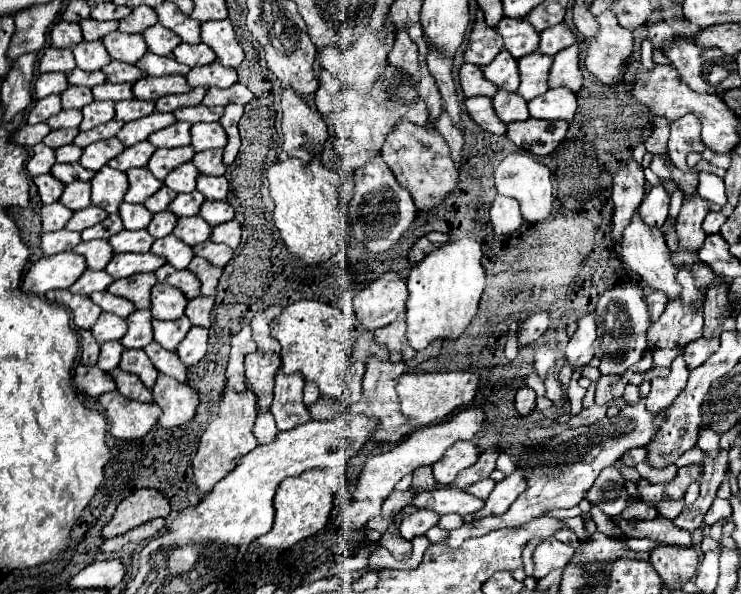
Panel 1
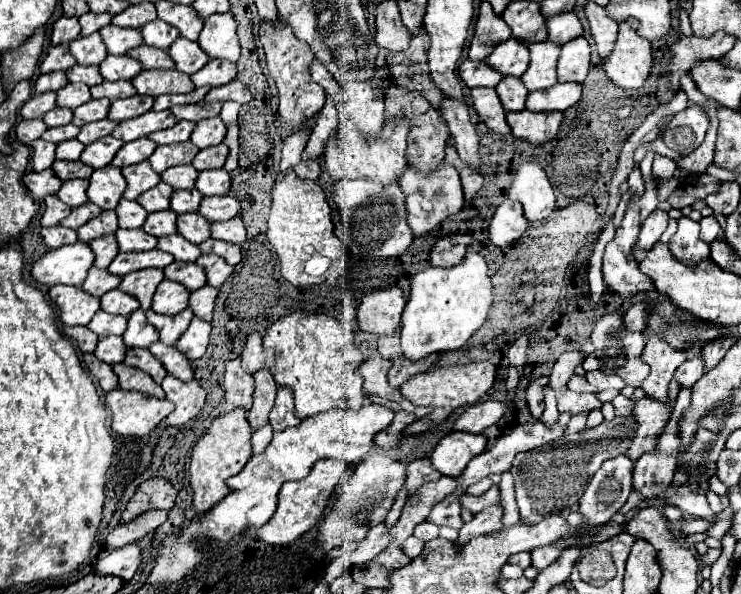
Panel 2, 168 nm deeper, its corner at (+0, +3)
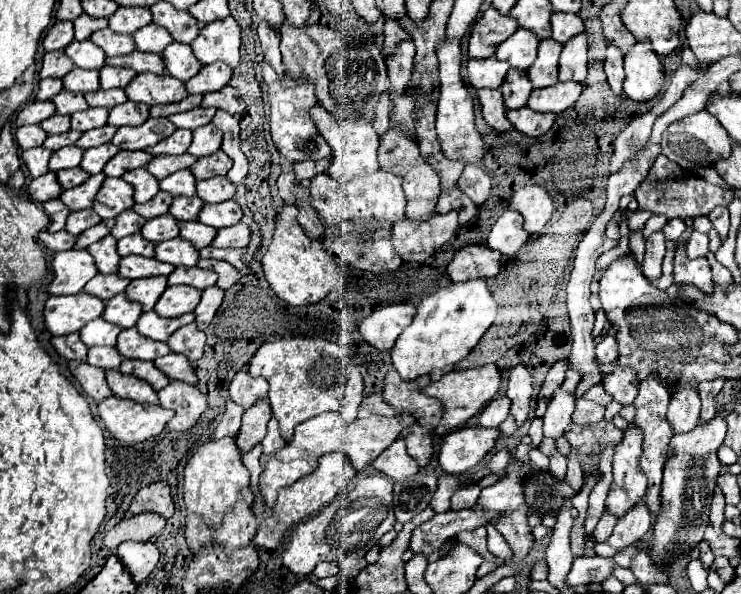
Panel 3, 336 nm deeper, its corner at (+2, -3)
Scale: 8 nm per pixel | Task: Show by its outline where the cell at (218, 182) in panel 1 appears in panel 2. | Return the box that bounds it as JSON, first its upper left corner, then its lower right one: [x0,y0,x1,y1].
[196,169,230,195]

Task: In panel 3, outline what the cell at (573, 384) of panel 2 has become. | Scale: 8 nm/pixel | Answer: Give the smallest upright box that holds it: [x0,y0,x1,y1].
[572,397,604,425]

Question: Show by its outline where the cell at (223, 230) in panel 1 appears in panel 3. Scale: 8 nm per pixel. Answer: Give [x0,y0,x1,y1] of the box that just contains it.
[214,223,250,247]

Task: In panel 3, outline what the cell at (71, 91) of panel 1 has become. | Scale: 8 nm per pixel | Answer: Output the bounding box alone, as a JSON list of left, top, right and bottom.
[52,89,88,115]

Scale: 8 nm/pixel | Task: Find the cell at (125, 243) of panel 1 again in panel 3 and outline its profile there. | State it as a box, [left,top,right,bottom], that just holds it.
[118,233,154,257]

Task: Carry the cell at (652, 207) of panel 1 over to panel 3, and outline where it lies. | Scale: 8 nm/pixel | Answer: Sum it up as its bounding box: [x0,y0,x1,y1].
[642,231,666,283]

